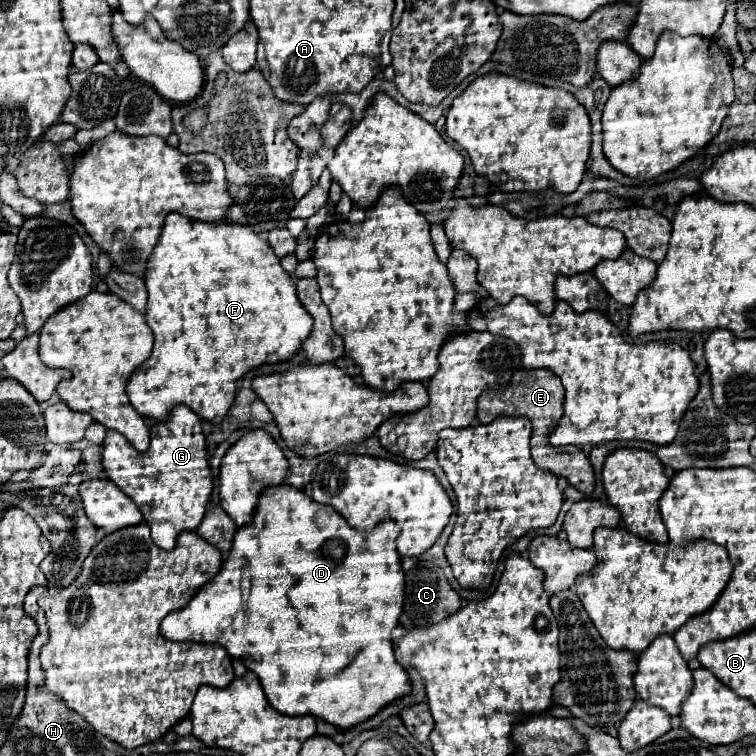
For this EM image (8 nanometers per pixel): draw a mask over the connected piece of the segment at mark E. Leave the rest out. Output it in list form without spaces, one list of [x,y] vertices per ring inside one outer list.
[[[518,370],[510,386],[500,392],[486,390],[478,398],[478,420],[480,424],[490,424],[496,416],[526,416],[532,420],[532,426],[538,428],[538,440],[548,440],[548,434],[558,426],[562,418],[564,388],[562,382],[546,370]]]

